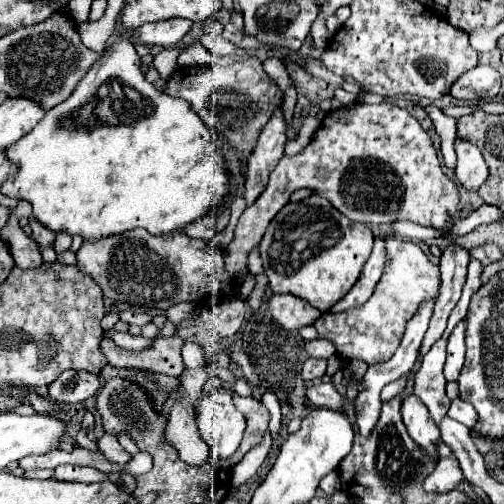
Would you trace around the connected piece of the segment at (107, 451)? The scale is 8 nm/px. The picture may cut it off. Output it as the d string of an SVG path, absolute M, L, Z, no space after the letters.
M103 435L99 441L97 441L99 449L103 451L103 457L115 465L124 466L127 464L132 456L121 448L118 439L114 435Z

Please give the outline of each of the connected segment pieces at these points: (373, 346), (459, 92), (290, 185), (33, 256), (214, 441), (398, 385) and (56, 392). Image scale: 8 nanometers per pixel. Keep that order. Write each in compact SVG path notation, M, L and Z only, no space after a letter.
M385 235L383 241L387 249L387 265L369 301L341 313L321 313L315 321L319 337L335 343L337 355L347 361L361 359L375 365L391 359L401 343L407 321L413 317L421 301L437 295L439 291L439 267L427 259L417 243L401 241L397 235Z
M477 65L451 85L451 97L467 101L487 101L499 93L501 77L491 65Z
M351 103L343 105L335 111L329 111L321 121L321 127L315 131L311 143L297 155L285 155L279 165L273 169L267 189L259 195L259 199L247 207L237 223L235 237L225 251L225 267L233 279L243 279L247 275L247 255L261 241L271 219L289 203L289 197L297 189L311 189L317 195L323 195L331 201L331 205L341 211L351 221L383 225L391 221L413 221L419 225L435 227L439 231L447 231L451 225L451 215L457 209L457 185L443 173L437 153L431 145L425 129L409 115L407 109L401 109L393 103L367 105L367 103Z
M20 201L1 233L1 239L7 243L15 265L19 265L21 269L41 267L41 253L37 251L35 241L31 241L31 237L27 237L27 234L19 227L19 220L23 217L30 217L31 213L31 204L27 201Z
M215 387L203 393L197 403L197 429L201 439L209 445L209 457L213 461L229 459L243 437L245 421L231 401L231 391Z
M401 377L401 379L385 385L381 391L381 401L385 403L385 401L391 401L393 397L401 395L405 391L405 385L407 385L407 377Z
M67 371L49 385L49 399L57 403L81 403L101 387L99 377L91 373Z

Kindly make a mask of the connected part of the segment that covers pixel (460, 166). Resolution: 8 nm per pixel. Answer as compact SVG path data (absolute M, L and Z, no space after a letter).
M455 141L457 151L457 183L467 191L477 191L489 177L489 167L483 161L483 155L475 145L467 145L467 141Z

